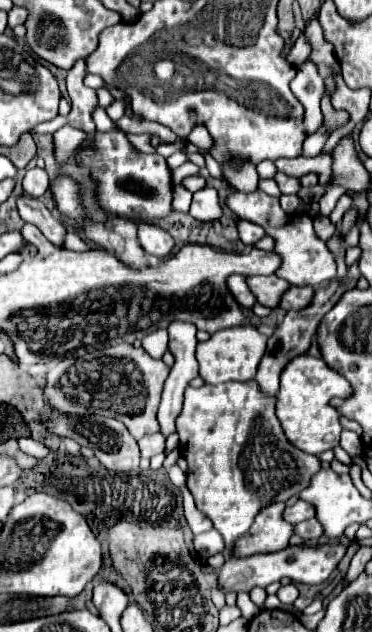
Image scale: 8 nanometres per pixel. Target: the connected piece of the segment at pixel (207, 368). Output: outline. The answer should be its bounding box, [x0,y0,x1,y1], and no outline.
[196,324,266,384]

